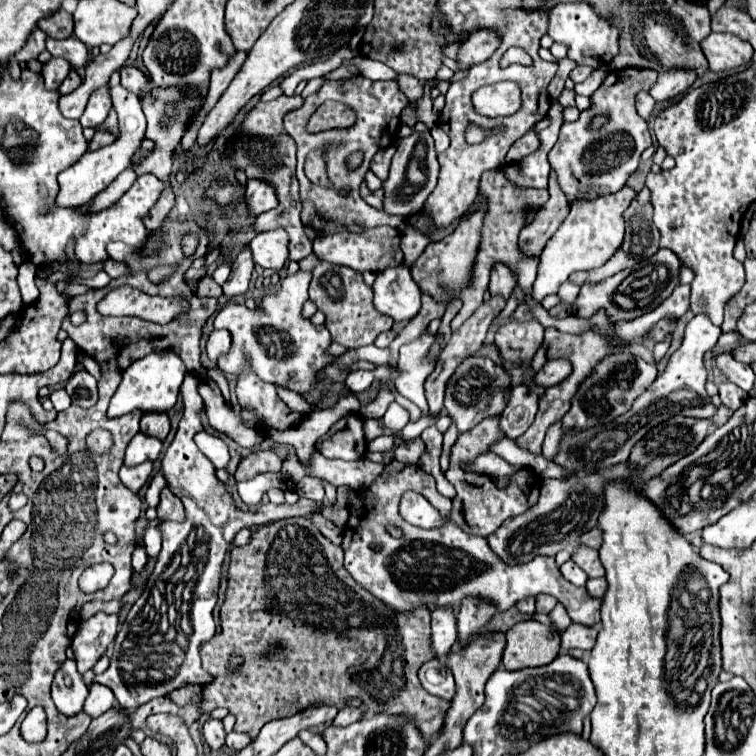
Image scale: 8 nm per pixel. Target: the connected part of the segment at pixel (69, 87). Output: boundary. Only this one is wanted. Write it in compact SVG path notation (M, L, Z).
M70 70L70 74L68 74L68 78L62 82L62 86L60 86L60 94L68 94L68 92L72 92L72 90L76 90L78 86L80 86L80 76L78 76L78 72L76 70Z

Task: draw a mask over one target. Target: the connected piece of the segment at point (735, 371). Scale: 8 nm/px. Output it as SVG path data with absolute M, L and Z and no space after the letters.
M722 352L718 356L714 356L714 364L716 368L734 384L738 385L742 390L749 392L755 381L755 374L749 364L738 362L732 352Z

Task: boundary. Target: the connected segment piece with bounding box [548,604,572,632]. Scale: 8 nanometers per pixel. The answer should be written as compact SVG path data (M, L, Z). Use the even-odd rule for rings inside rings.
M556 604L556 606L554 606L554 610L552 610L548 616L552 618L552 622L554 622L562 632L572 624L572 622L570 622L570 616L566 614L566 608L564 608L562 604Z

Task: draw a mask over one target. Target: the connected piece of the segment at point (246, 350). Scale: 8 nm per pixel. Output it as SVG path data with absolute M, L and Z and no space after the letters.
M296 272L286 276L280 290L262 300L262 306L254 312L244 304L224 306L216 318L214 328L226 328L232 334L232 348L228 354L218 358L217 367L225 373L239 374L250 368L266 382L276 382L298 394L308 392L316 382L318 370L332 362L324 356L324 350L330 344L330 332L324 326L312 326L310 320L304 320L300 310L308 300L310 272Z

